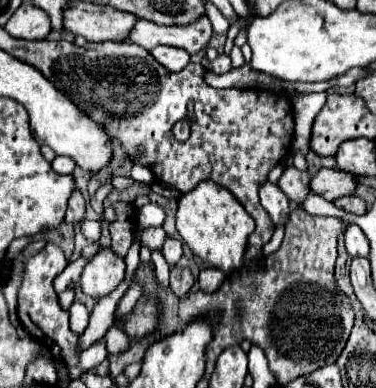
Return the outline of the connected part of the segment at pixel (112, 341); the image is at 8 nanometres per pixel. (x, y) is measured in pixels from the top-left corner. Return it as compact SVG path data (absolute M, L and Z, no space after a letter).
M108 330L106 332L106 348L108 352L112 354L118 354L118 352L124 352L128 348L128 338L122 330Z

